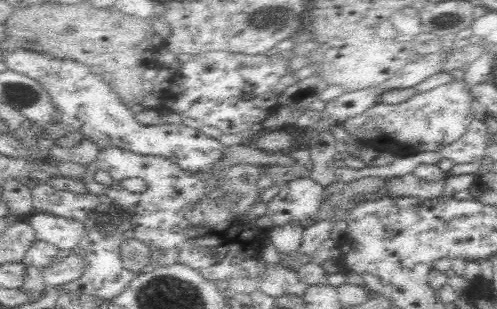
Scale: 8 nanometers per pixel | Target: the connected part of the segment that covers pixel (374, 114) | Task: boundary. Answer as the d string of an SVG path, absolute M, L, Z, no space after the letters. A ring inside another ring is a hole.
M458 75L448 84L412 95L406 102L395 105L378 103L362 114L347 118L343 134L354 134L363 142L372 138L395 138L401 149L413 144L426 151L438 152L467 131L474 119L470 111L473 98Z

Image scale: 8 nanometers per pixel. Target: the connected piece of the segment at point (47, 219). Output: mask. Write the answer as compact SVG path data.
M33 212L23 221L34 229L36 241L52 244L61 254L72 252L86 236L82 223L47 213Z

